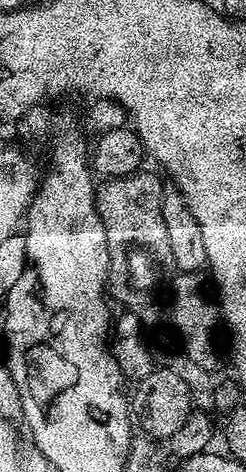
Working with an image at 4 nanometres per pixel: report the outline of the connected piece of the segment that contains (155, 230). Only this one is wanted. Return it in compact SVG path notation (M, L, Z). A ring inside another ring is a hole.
M139 170L130 176L105 179L97 185L96 211L106 230L108 249L113 252L129 248L144 249L157 257L170 255L165 220L162 217L161 196L165 185L152 172Z

